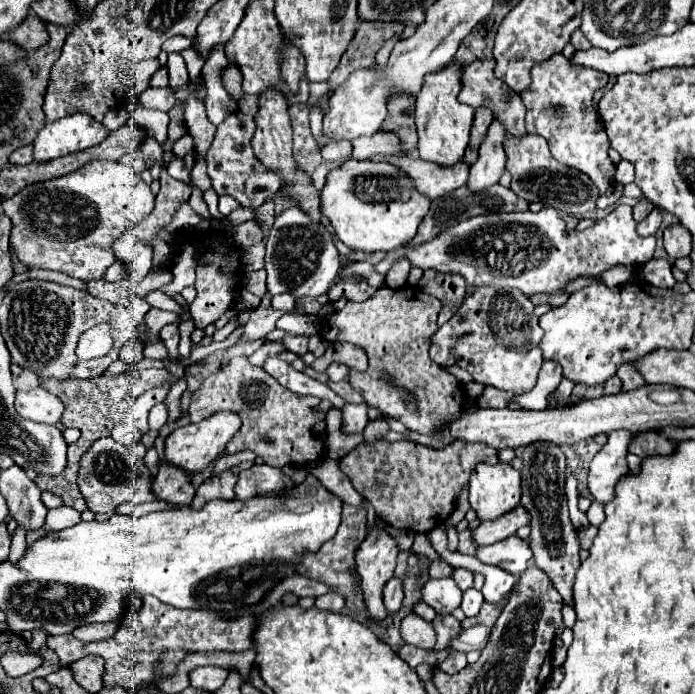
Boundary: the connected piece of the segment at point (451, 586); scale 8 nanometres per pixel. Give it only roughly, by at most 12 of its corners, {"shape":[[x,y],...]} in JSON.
{"shape":[[452,578],[428,580],[422,600],[440,614],[462,602]]}

